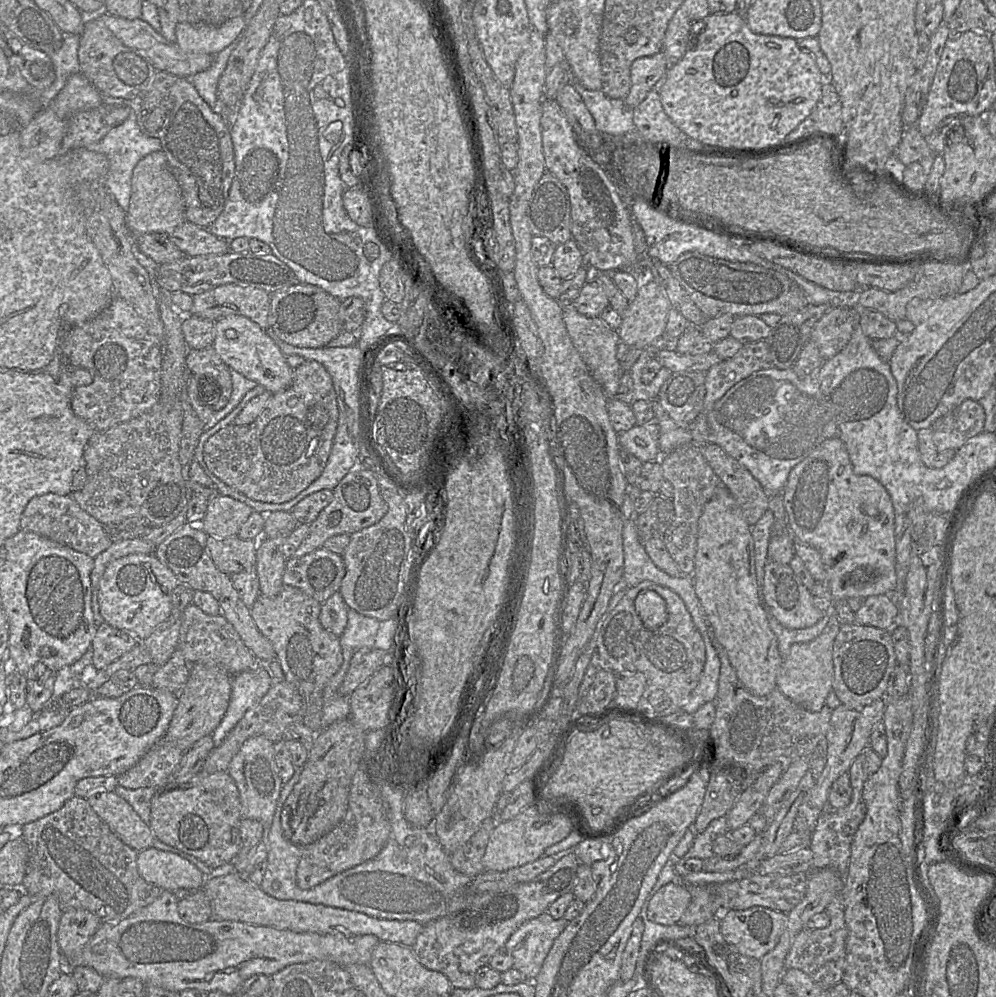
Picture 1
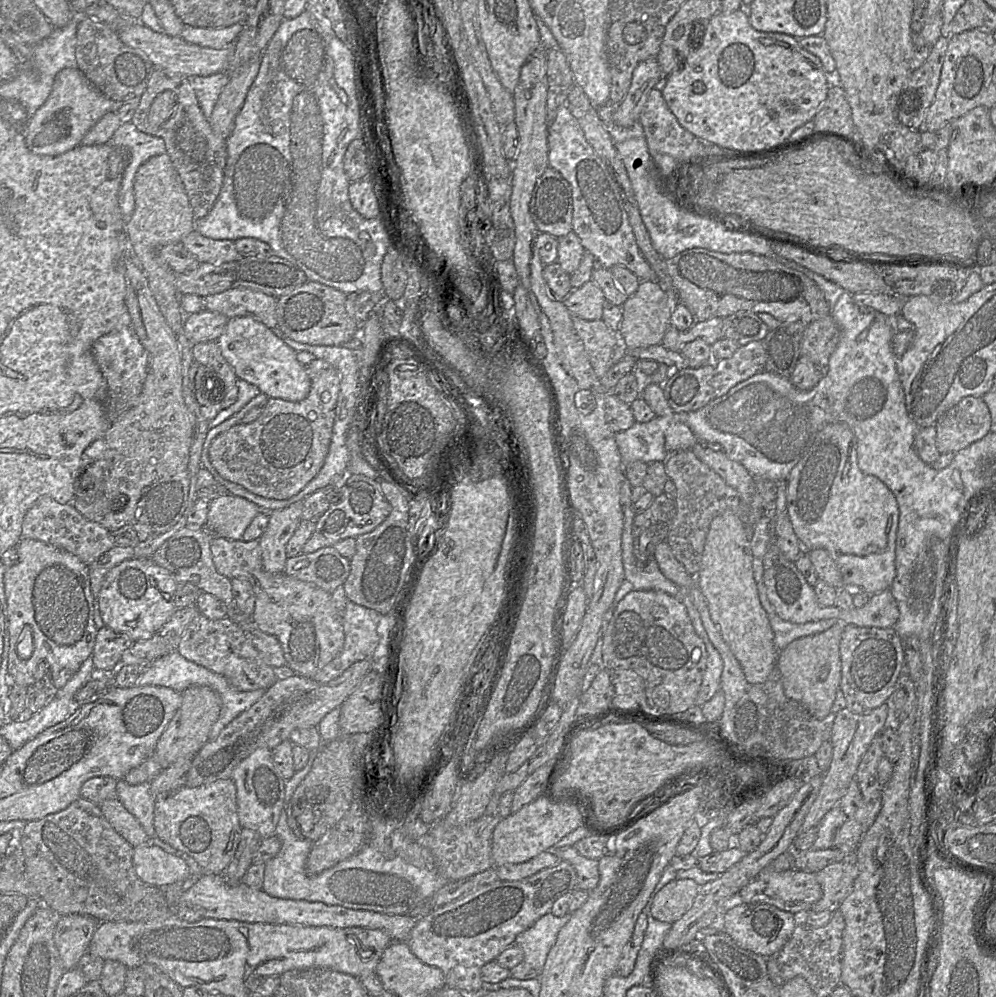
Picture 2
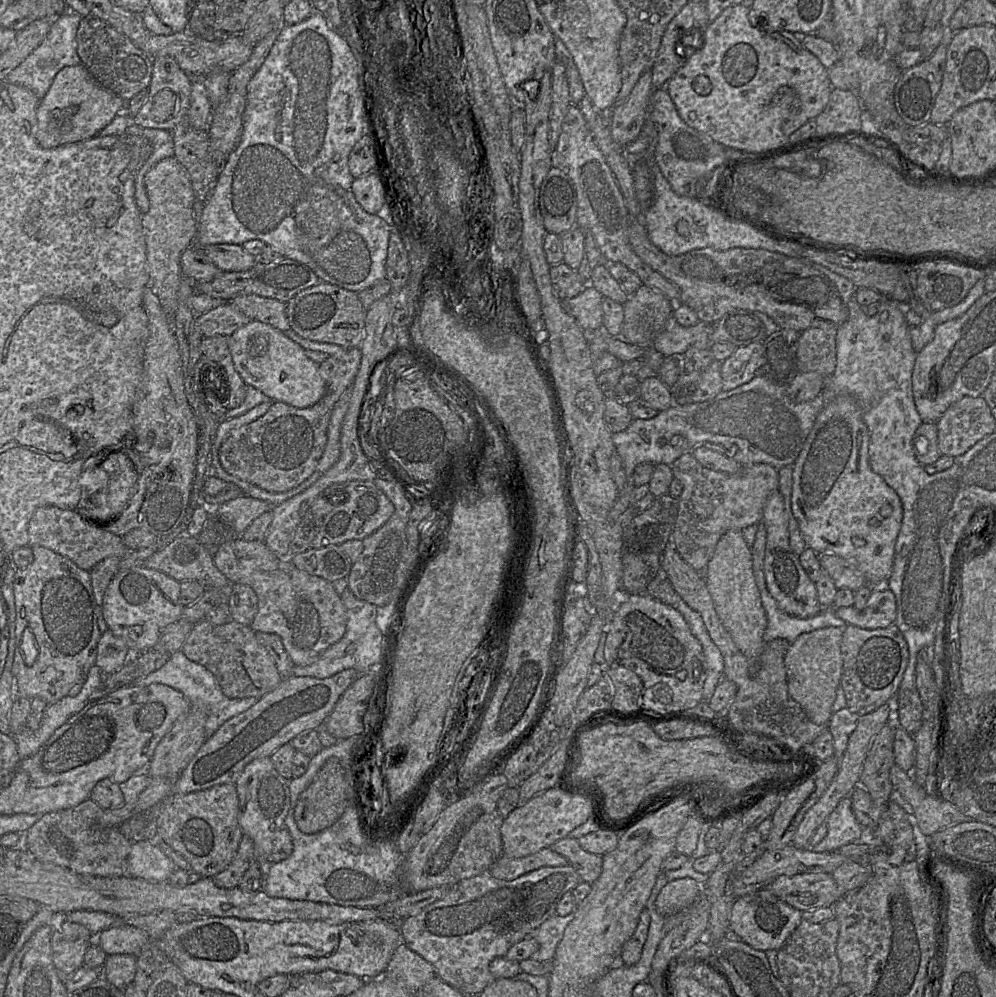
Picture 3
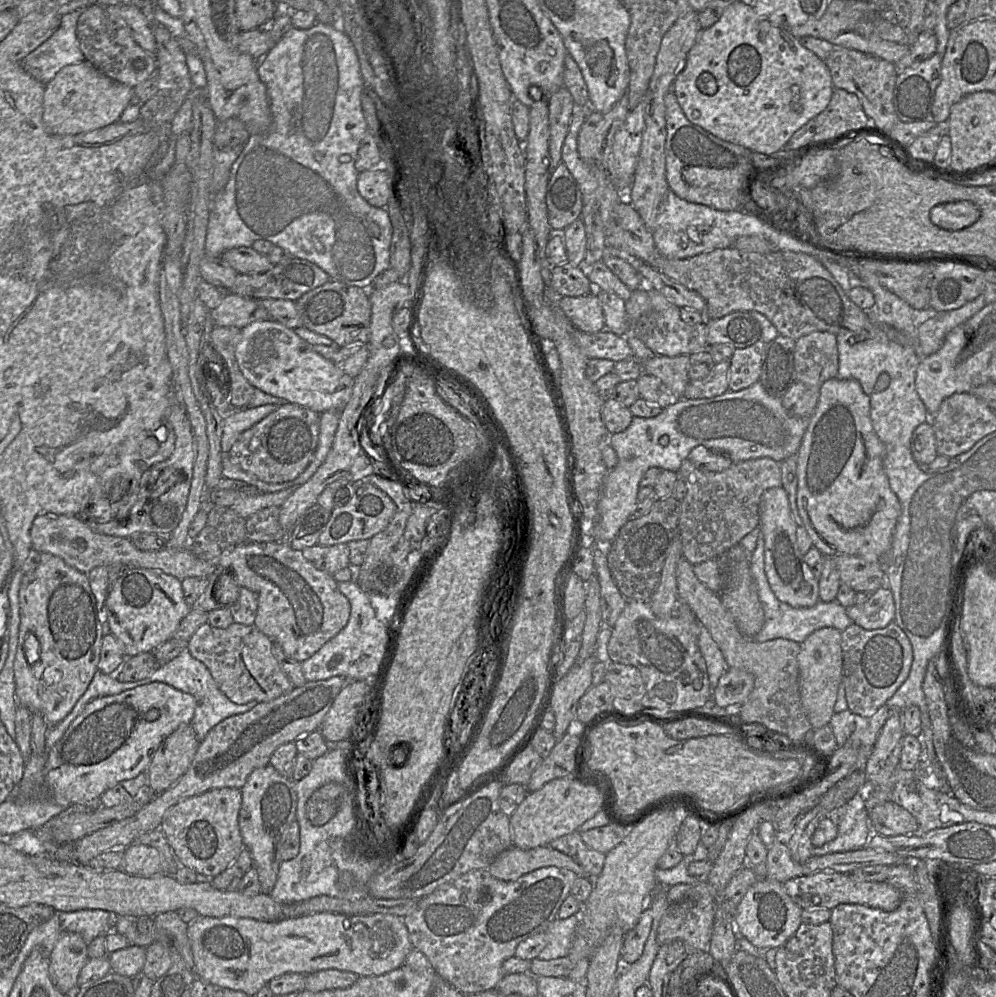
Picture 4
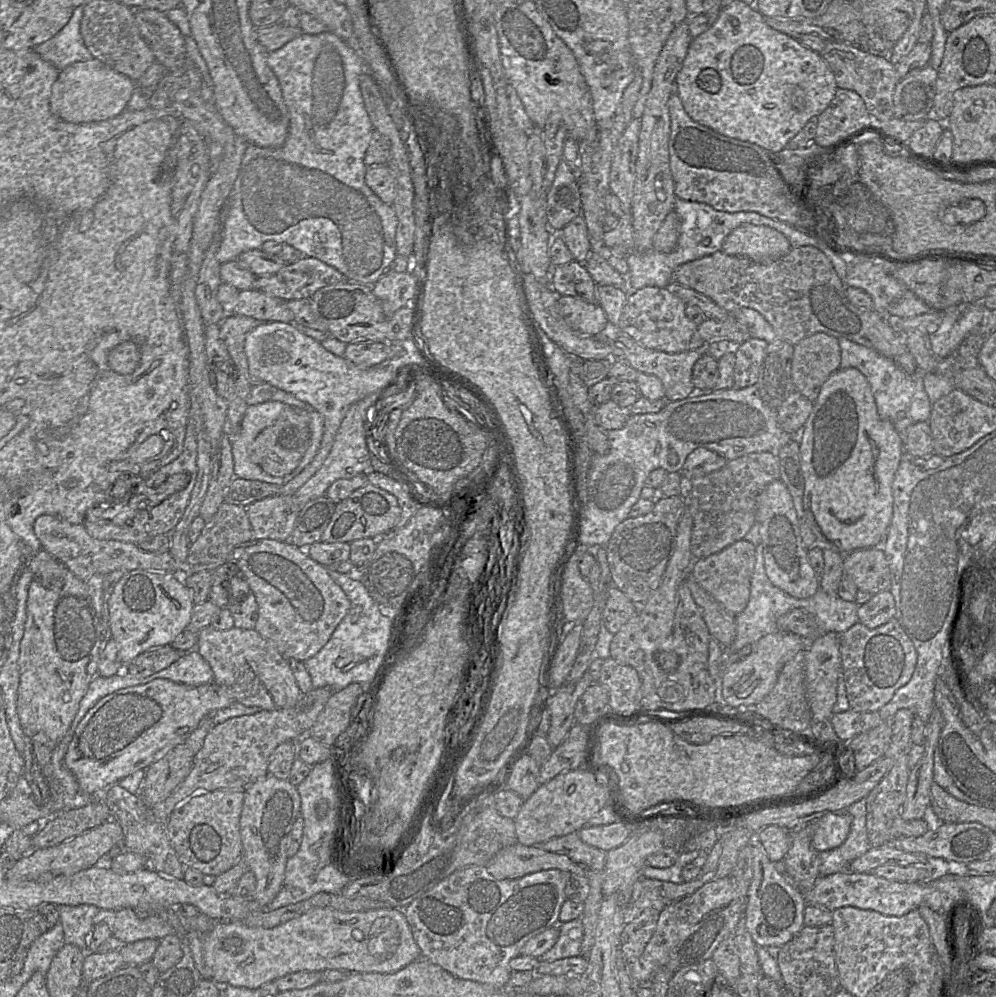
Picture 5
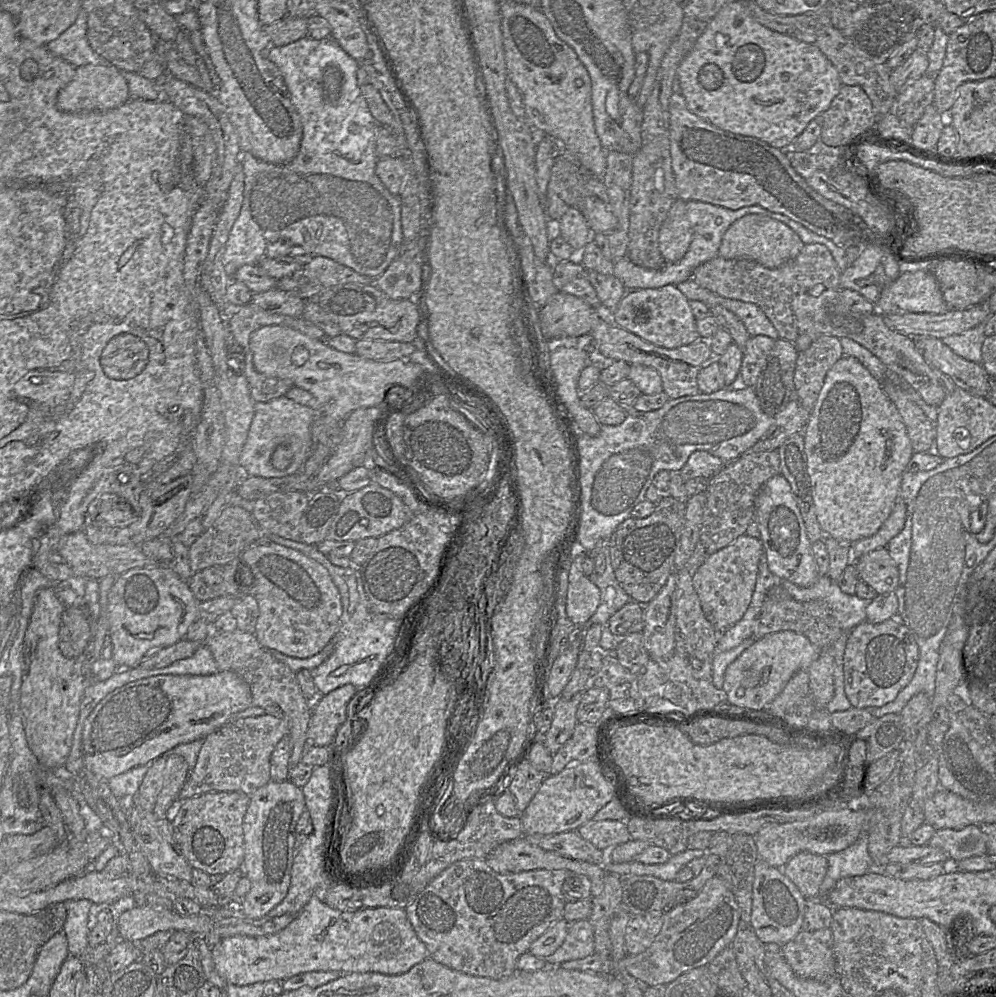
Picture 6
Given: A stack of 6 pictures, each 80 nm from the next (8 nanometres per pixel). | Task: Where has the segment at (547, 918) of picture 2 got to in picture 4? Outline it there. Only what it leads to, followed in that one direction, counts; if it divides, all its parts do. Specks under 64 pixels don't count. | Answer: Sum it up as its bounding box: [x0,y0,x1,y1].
[537,912,580,960]

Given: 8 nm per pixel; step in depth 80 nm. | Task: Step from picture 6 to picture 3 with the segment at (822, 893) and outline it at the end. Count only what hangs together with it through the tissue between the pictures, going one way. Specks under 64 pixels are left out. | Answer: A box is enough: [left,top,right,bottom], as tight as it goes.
[811,797,863,852]

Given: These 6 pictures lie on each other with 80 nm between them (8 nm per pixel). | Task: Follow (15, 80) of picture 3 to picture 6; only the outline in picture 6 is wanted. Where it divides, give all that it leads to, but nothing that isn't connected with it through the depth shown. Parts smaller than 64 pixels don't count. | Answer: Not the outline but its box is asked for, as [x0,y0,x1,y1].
[46,9,111,67]

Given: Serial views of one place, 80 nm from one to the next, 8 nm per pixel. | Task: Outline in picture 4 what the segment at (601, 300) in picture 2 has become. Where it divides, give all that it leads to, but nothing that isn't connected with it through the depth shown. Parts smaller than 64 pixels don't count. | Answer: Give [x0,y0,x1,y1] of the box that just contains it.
[558,289,605,334]

